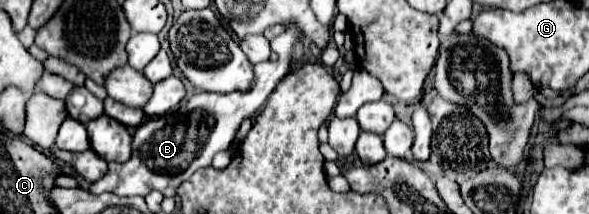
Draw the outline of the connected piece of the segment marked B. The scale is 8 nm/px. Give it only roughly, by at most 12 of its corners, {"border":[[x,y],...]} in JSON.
{"border":[[304,33],[270,41],[244,93],[198,93],[146,119],[90,193],[176,187],[232,145],[290,71]]}

